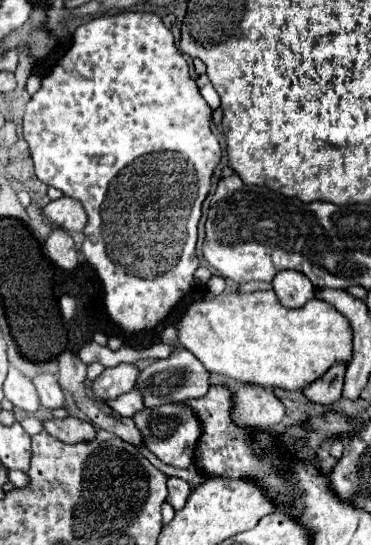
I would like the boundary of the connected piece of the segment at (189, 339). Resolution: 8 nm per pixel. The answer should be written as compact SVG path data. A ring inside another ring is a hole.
M272 290L198 300L176 324L176 336L208 372L268 388L304 390L334 362L352 360L352 330L342 314L316 298L296 310L284 308Z

